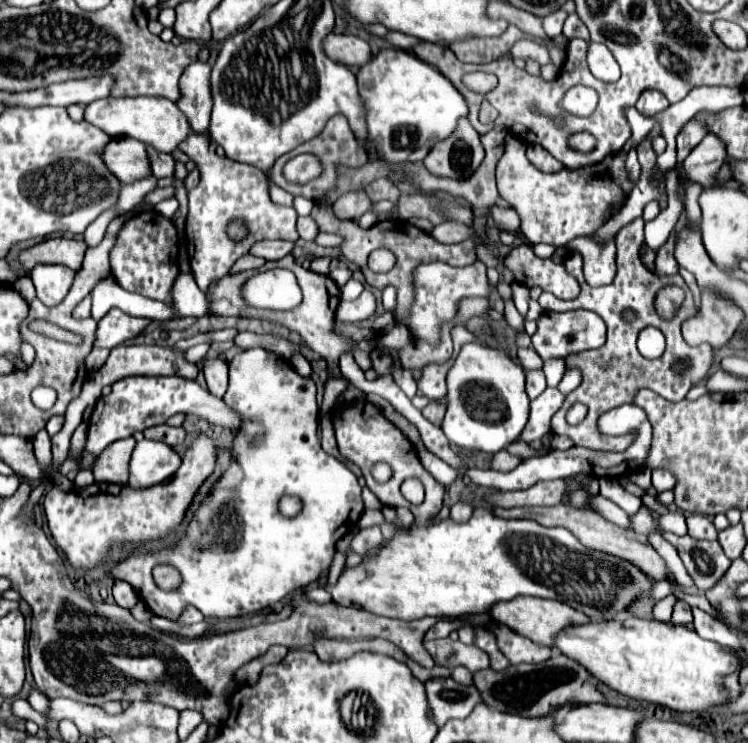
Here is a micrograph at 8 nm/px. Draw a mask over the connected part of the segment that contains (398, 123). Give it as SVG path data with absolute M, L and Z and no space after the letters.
M388 47L382 49L368 65L360 67L356 73L356 83L358 83L358 93L362 101L366 103L366 143L368 147L374 147L376 155L384 161L390 163L402 163L402 161L422 161L426 153L430 151L430 145L446 139L458 121L458 117L468 115L468 107L464 97L434 69L432 65L422 63L418 57L404 49Z

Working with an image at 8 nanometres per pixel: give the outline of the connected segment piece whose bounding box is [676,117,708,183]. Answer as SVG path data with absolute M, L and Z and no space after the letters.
M692 117L682 129L680 129L680 133L678 133L678 137L676 137L676 141L678 141L678 173L680 173L680 183L684 183L686 181L686 175L682 173L682 167L680 167L680 163L682 163L682 159L706 137L706 133L708 133L708 127L704 125L704 123L700 123L696 117Z

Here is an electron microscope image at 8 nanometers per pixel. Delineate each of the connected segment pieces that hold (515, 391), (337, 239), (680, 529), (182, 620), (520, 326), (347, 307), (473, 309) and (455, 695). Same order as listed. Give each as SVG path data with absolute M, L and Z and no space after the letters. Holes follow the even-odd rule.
M480 343L462 345L446 375L446 387L448 411L442 421L442 431L448 441L466 449L498 453L522 433L528 421L530 401L524 391L524 369L508 355L506 347Z
M319 232L315 242L324 247L337 247L342 243L342 237L334 234Z
M668 511L666 515L660 515L660 527L664 531L684 535L686 533L686 517L680 511Z
M186 607L184 611L182 611L182 617L178 617L176 619L176 623L178 625L192 625L192 623L200 623L204 617L202 617L202 613L196 609L196 607Z
M508 300L507 302L505 302L504 314L507 323L512 328L514 328L518 332L525 330L524 318L520 315L520 313L518 313L512 300Z
M362 291L362 295L358 299L352 301L340 301L338 309L336 309L336 319L368 319L376 313L376 299L370 291ZM350 315L350 317L346 317Z
M465 298L458 303L458 317L456 317L456 325L464 325L470 317L474 315L484 315L488 309L488 300L485 298Z
M452 677L430 679L424 683L424 687L426 687L428 707L430 707L430 719L438 727L442 727L448 719L468 717L474 705L482 701L474 685L464 687L460 683L454 683Z

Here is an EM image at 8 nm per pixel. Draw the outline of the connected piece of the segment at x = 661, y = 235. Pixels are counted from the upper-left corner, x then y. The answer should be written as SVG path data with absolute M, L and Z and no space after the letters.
M676 169L666 171L664 179L666 179L666 191L668 191L668 209L660 211L660 215L656 219L646 221L646 225L644 225L644 241L654 251L658 249L658 245L662 245L662 241L666 241L666 237L676 227L683 211L683 203L678 197L677 191L679 181Z

